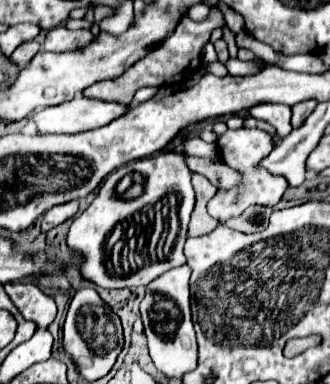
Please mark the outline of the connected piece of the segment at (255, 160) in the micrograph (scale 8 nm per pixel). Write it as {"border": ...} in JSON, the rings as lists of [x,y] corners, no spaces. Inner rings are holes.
{"border":[[[240,128],[240,130],[226,130],[222,136],[216,140],[218,150],[220,150],[220,160],[224,164],[230,164],[236,172],[240,172],[242,180],[238,186],[230,190],[218,190],[214,198],[208,202],[208,214],[220,222],[226,222],[228,218],[240,216],[248,206],[260,204],[260,206],[274,206],[280,202],[284,190],[288,188],[288,182],[284,176],[272,176],[268,170],[260,166],[262,158],[266,158],[272,148],[274,148],[274,138],[264,130],[258,128]],[[224,152],[224,154],[222,154]]]}

